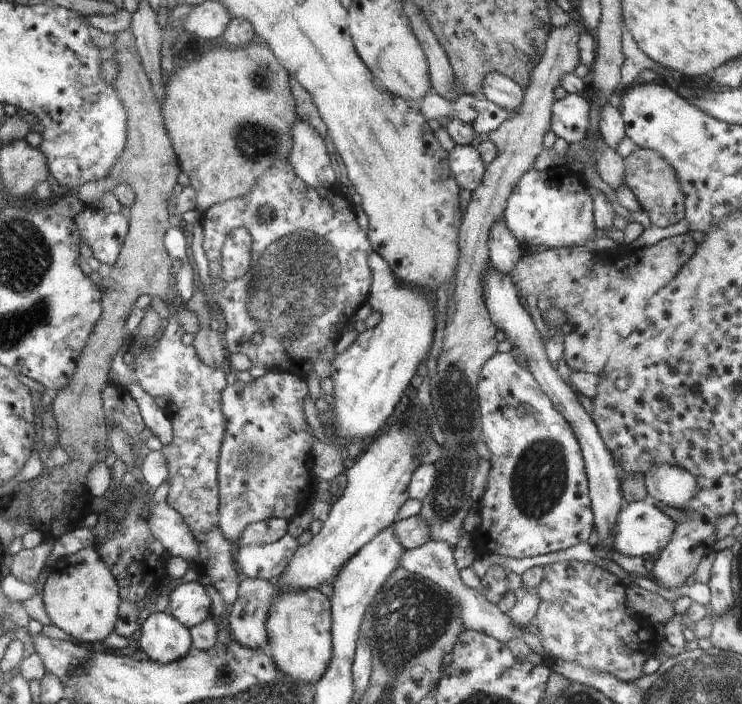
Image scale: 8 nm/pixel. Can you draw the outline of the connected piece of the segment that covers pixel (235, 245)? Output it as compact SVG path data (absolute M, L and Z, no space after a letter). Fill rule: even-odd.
M245 228L236 229L225 244L225 252L222 260L222 276L233 283L240 280L253 263L251 234Z

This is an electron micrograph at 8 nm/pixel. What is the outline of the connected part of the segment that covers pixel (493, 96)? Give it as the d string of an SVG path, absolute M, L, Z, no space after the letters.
M491 73L480 92L496 106L510 112L524 104L525 89L506 75Z

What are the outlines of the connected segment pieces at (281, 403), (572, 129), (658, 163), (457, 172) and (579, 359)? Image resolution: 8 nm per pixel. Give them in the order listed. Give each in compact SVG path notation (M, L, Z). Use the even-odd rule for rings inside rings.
M267 371L250 383L237 381L225 390L229 429L219 470L221 524L230 542L242 540L242 532L254 522L269 518L291 521L314 502L316 480L310 469L314 436L304 416L306 396L306 380L282 371Z
M567 94L553 104L550 130L568 144L581 143L589 130L590 102L582 95Z
M636 146L625 159L625 185L632 190L641 208L648 212L650 222L655 227L666 228L676 225L685 218L685 194L677 171L666 158L662 158L656 150Z
M472 144L454 146L449 152L449 167L458 186L470 192L481 185L486 172L486 165Z
M676 235L660 240L652 246L638 248L636 251L627 250L625 247L596 251L590 246L554 247L544 250L540 254L524 253L512 268L510 276L518 282L525 299L535 301L539 296L545 296L550 303L550 308L556 308L566 314L568 324L573 326L570 333L564 335L564 362L572 371L584 371L598 375L604 370L611 352L625 338L628 338L636 326L644 320L644 312L648 300L660 288L664 288L680 267L694 254L696 244L690 235Z

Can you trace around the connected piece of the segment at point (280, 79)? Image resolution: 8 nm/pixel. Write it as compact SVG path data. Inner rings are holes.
M218 42L202 58L174 71L168 80L163 110L181 167L198 195L197 206L203 214L218 203L246 196L265 170L287 159L293 150L293 125L298 116L292 80L277 55L263 42L240 47Z

